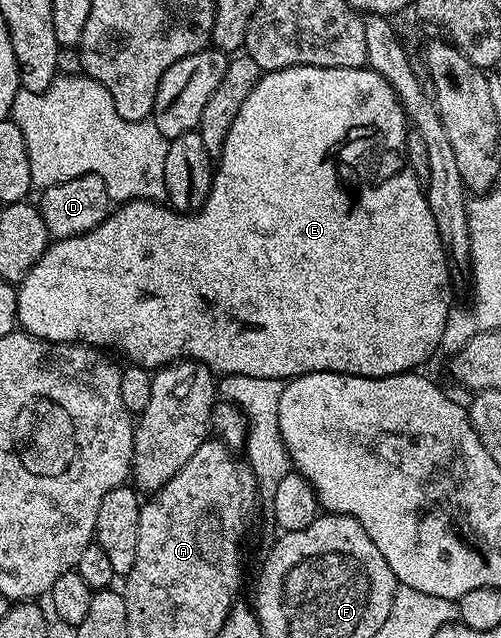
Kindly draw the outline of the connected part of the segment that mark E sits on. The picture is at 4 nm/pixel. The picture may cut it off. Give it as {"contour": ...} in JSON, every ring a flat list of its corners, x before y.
{"contour":[[291,66,281,70,269,70,261,73,258,84,254,84,254,92,246,96,242,108,238,108,238,116,234,116,234,124,230,124,230,132,226,136,226,144,218,155,218,161,214,166,212,175,212,187,210,196,202,209,195,212,181,212,173,210,167,205,158,202,147,202,144,198,134,198,131,202,117,205,109,213,104,222,85,234,72,235,69,238,57,238,44,251,44,255,37,260,34,268,26,272,26,276,18,283,16,291,16,321,19,329,26,334,32,334,35,338,41,338,47,342,70,342,83,344,93,348,105,348,121,350,128,357,129,363,144,367,149,372,155,372,161,366,168,366,171,362,191,360,208,366,217,375,241,374,242,376,256,376,291,380,303,374,314,372,334,372,335,374,353,374,363,378,385,378,395,374,406,374,420,368,420,365,440,350,442,332,446,328,448,312,453,305,452,277,448,271,446,252,442,248,442,240,438,237,438,227,434,225,434,215,430,212,430,204,422,179,413,172,408,163,408,131,410,123,404,115,404,104,398,100,394,88,378,72,374,72,368,66,358,68,318,68,317,66]]}

